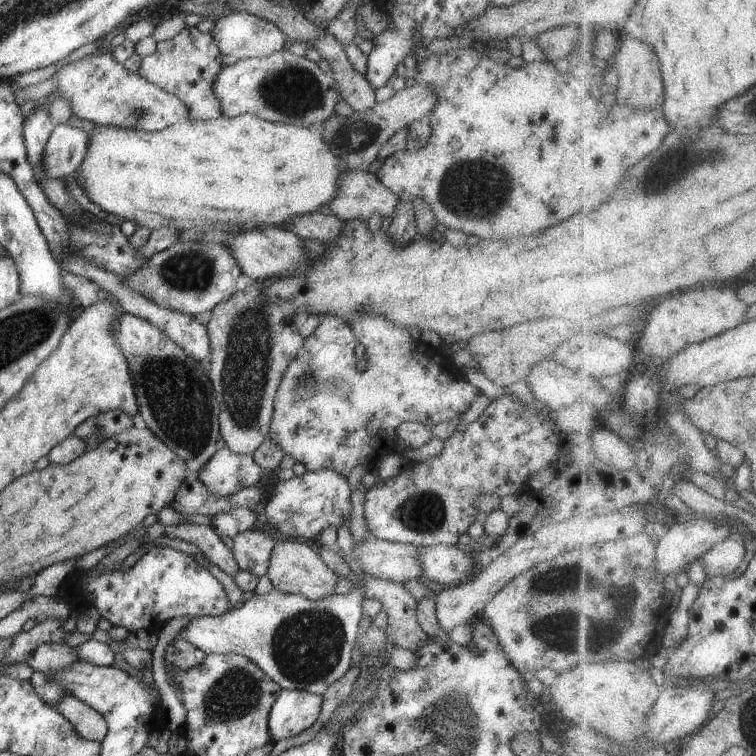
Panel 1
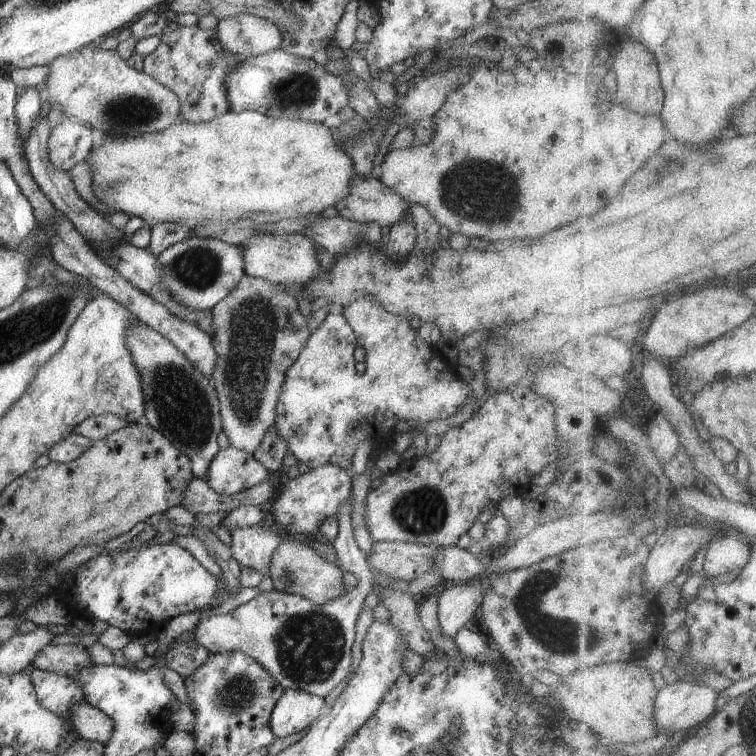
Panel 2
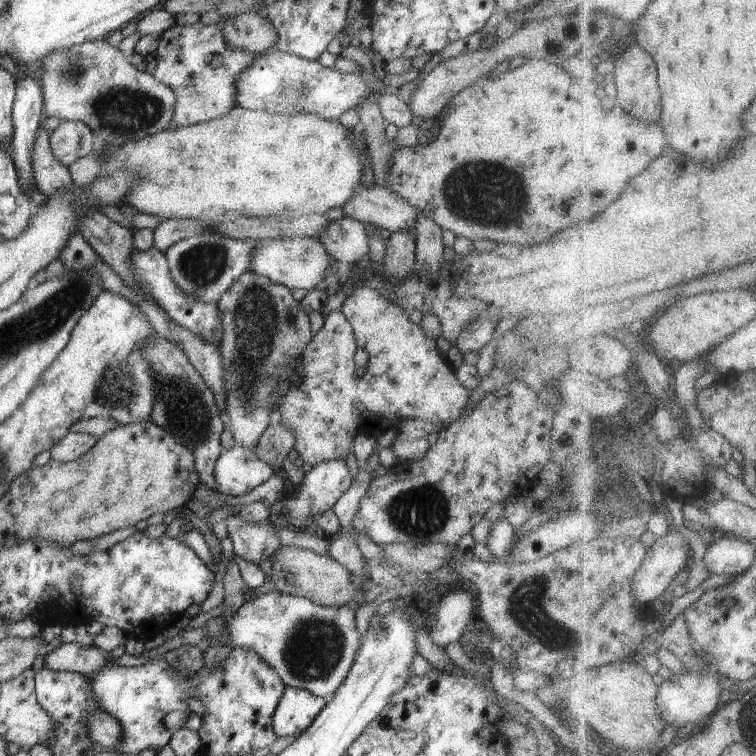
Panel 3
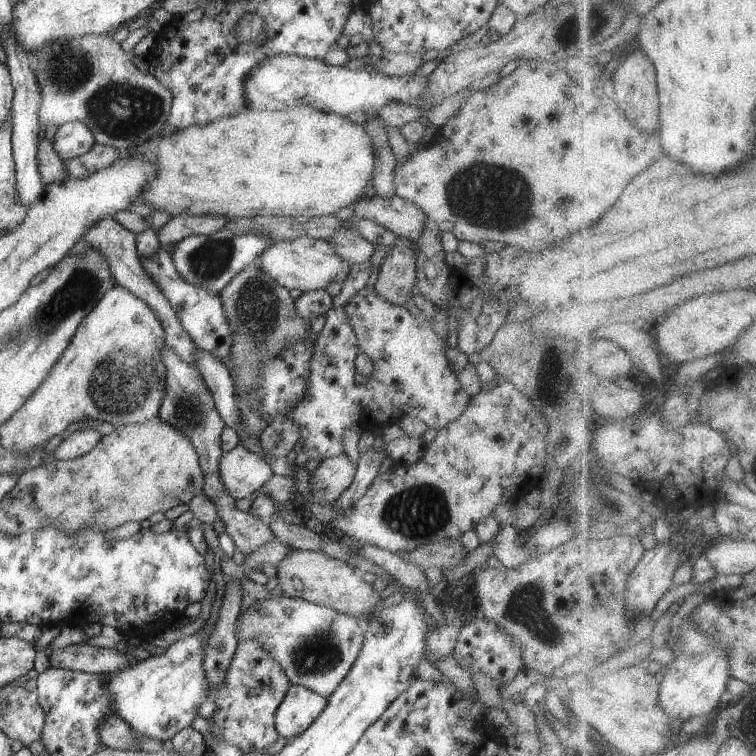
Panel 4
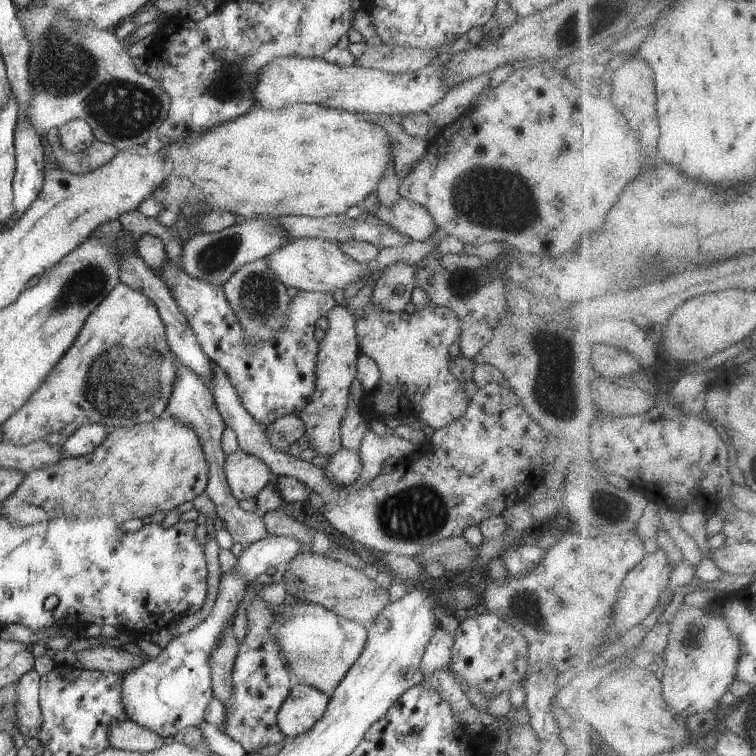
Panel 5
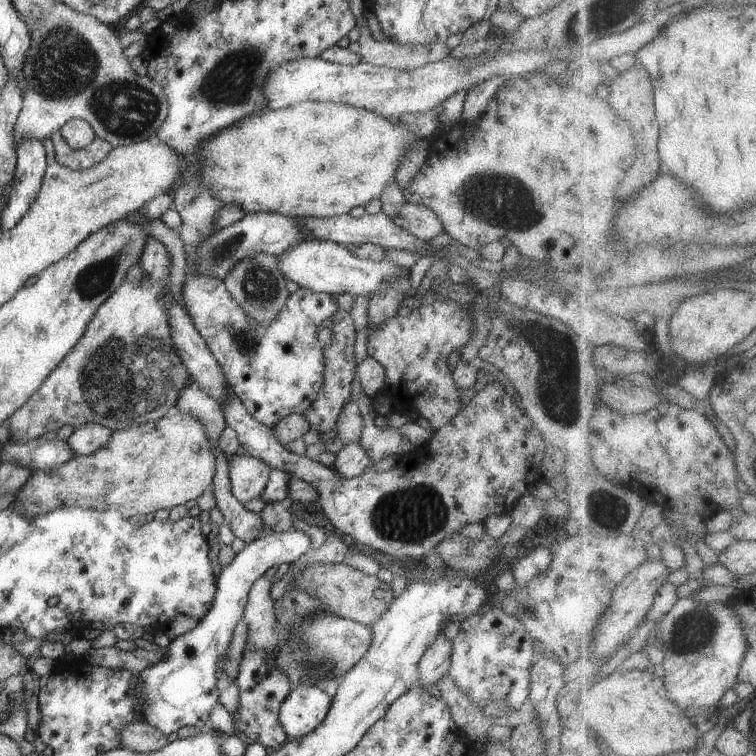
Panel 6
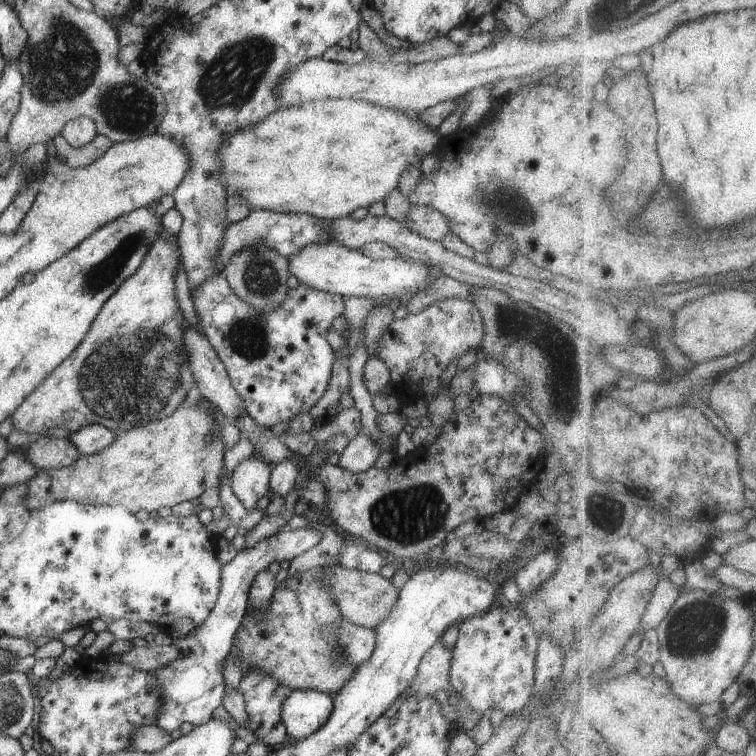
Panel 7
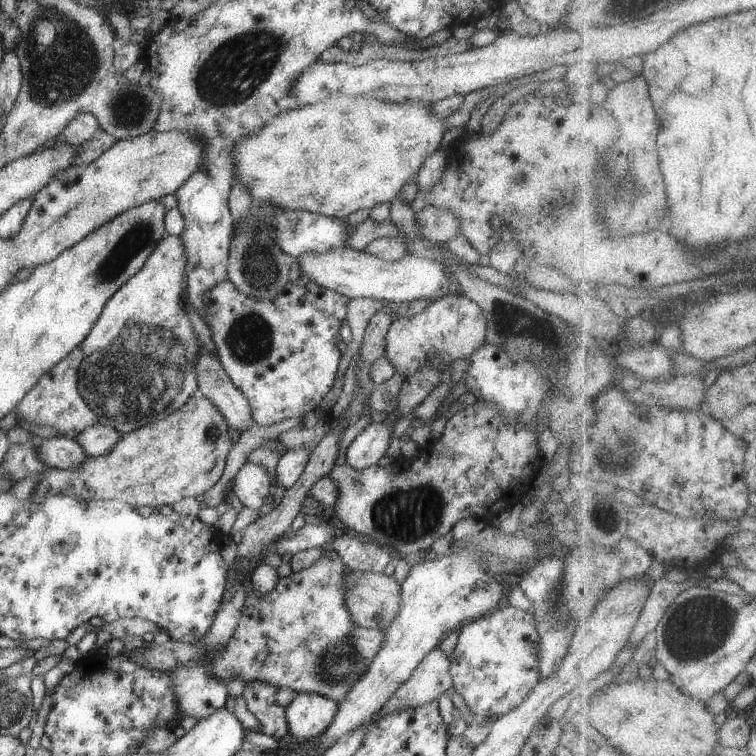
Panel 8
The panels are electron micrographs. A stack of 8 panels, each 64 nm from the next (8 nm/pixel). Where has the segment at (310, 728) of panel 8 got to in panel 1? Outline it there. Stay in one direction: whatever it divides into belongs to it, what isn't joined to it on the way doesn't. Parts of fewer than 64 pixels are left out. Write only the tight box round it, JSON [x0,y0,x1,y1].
[268,690,324,742]

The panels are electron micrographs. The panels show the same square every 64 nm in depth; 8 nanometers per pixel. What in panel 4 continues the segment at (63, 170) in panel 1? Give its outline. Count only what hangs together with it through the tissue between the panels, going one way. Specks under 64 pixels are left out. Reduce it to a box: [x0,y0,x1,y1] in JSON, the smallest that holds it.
[53,121,95,160]

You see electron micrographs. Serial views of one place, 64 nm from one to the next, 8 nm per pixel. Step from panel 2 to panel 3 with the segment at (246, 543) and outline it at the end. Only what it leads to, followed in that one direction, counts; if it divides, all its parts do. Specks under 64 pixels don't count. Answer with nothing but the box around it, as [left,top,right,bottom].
[225,515,282,566]

